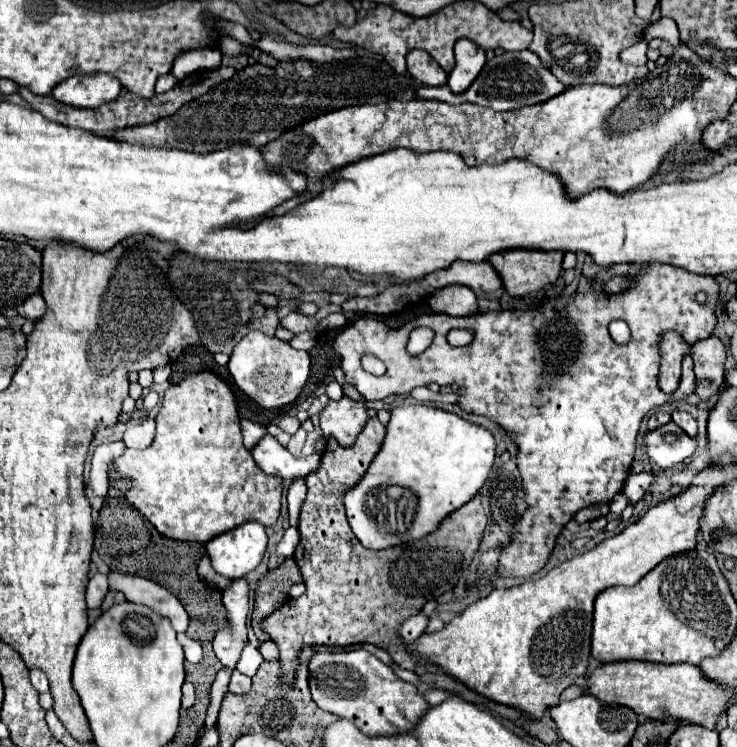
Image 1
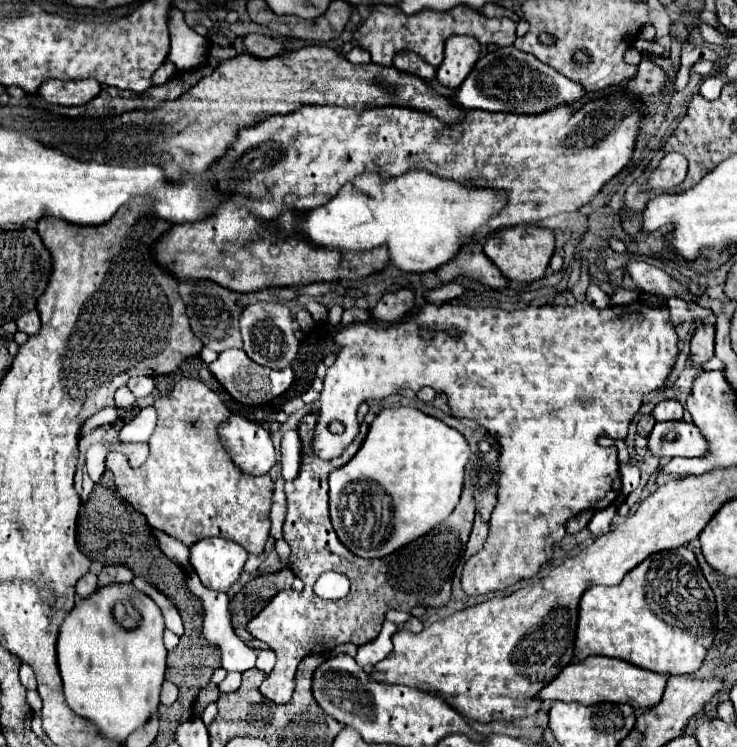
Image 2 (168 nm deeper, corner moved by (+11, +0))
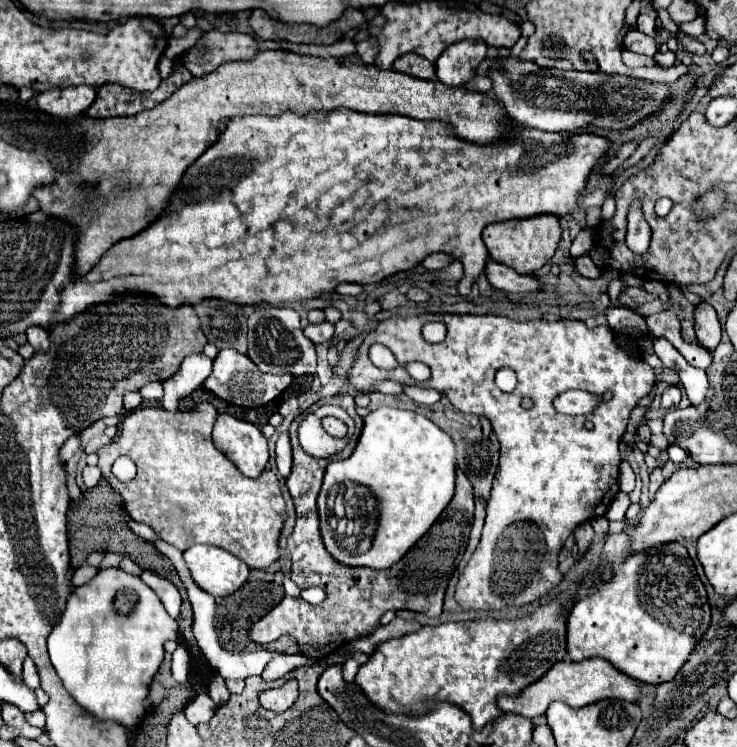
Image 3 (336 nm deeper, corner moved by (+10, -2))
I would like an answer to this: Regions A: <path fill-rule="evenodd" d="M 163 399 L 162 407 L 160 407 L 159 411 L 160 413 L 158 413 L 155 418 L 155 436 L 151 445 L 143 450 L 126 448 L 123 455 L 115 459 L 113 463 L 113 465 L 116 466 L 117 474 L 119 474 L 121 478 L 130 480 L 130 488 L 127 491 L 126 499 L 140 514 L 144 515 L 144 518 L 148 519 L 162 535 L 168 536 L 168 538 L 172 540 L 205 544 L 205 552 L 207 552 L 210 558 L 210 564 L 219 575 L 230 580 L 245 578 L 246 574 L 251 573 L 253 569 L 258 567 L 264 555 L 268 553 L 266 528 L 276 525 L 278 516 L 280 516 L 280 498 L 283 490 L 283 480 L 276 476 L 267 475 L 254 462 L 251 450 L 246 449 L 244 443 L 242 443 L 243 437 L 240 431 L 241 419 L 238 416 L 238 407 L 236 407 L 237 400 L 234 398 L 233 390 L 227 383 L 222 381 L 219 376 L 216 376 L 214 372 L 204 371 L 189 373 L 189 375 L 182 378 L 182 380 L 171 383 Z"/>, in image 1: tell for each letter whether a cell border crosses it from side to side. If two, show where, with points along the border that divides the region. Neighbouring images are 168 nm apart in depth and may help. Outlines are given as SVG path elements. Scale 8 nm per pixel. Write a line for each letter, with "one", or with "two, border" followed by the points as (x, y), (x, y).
A: two, border (265, 528), (257, 521), (246, 521), (204, 543)

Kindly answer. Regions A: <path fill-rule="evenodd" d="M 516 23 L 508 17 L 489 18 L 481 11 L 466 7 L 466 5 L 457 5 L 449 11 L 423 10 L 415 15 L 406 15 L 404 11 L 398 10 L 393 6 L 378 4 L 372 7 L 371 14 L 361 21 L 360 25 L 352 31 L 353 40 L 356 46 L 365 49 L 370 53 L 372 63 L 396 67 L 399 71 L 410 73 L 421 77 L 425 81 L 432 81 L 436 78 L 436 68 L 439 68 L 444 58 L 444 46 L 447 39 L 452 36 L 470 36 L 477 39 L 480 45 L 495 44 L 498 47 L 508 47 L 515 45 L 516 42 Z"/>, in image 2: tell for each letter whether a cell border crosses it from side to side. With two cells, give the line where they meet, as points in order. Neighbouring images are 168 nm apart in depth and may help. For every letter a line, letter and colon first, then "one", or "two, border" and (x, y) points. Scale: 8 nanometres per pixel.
A: two, border (392, 65), (392, 58), (398, 52), (401, 50), (411, 50), (435, 68)

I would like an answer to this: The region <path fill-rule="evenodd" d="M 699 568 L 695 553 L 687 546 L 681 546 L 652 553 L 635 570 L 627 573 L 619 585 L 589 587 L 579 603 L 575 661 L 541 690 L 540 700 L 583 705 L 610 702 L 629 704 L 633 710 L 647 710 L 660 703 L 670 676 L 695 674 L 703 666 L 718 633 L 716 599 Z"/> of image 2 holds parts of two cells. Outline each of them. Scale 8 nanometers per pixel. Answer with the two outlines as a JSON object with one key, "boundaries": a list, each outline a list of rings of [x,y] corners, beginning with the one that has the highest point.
{"boundaries":[[[[681,546],[652,553],[619,585],[589,587],[579,603],[575,661],[605,656],[669,676],[695,674],[718,633],[716,599],[699,568],[695,553]]],[[[591,656],[584,661],[572,661],[569,666],[564,667],[562,673],[541,690],[539,698],[542,701],[579,702],[583,705],[604,702],[629,704],[633,710],[647,710],[660,703],[669,677],[668,674],[655,673],[623,659]]]]}

